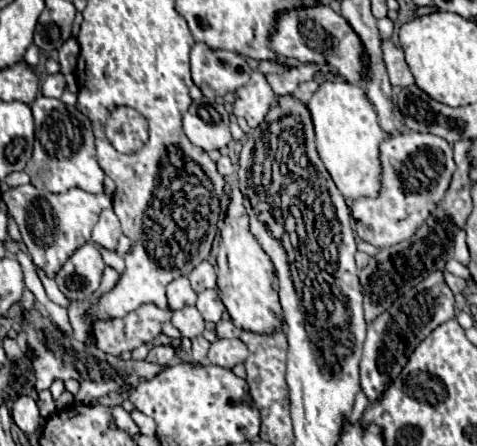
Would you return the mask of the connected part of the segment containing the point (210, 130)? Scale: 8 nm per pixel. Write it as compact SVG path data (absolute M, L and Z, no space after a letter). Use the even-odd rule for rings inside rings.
M193 103L183 115L183 131L193 145L205 151L223 149L233 139L229 133L229 115L217 103ZM205 113L207 117L203 117Z

